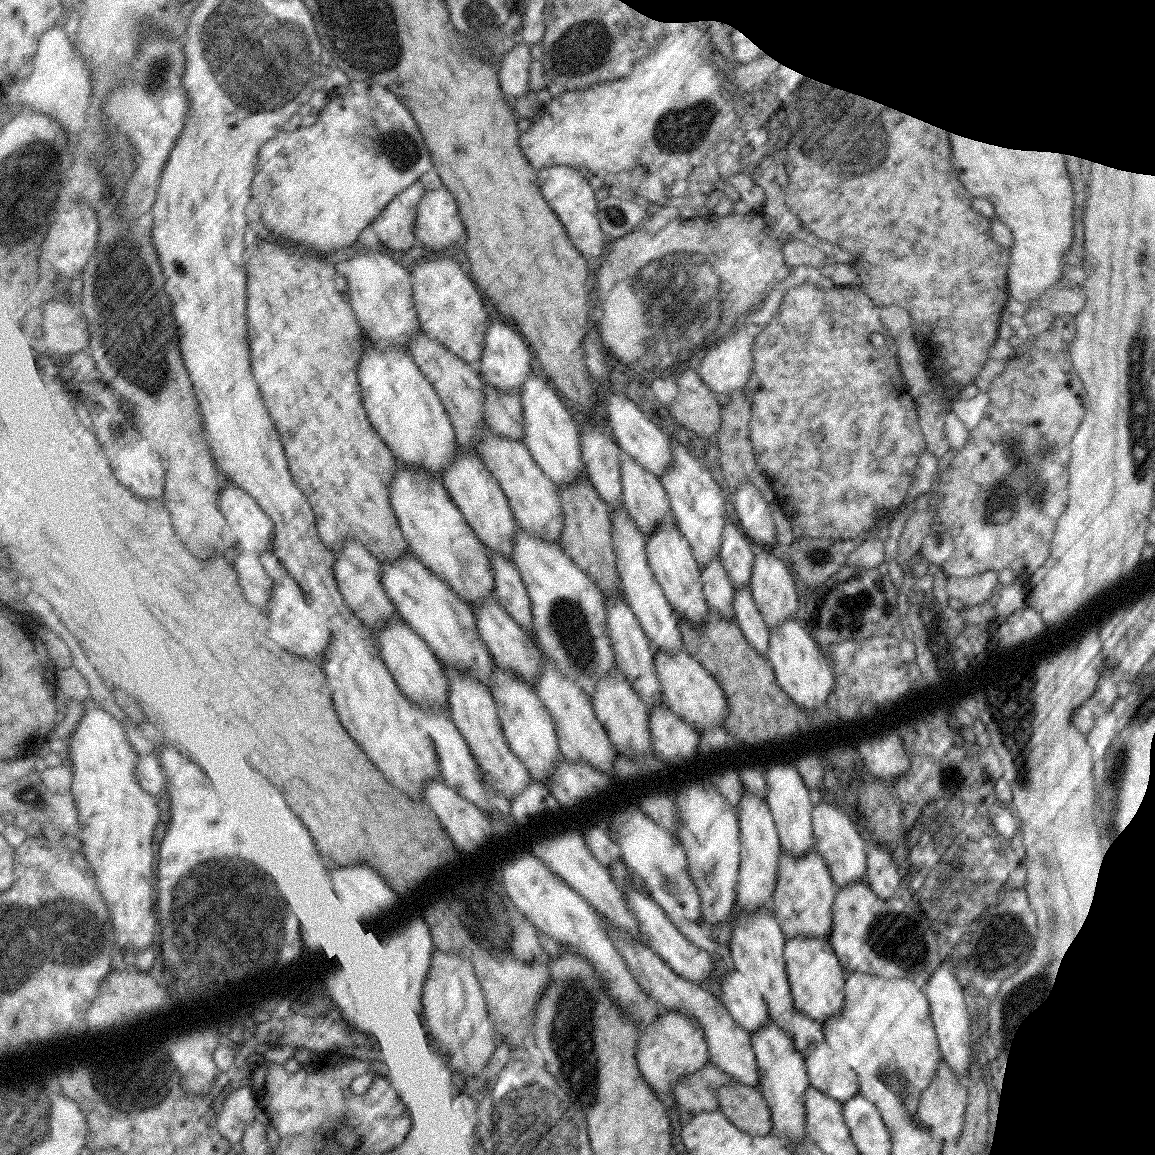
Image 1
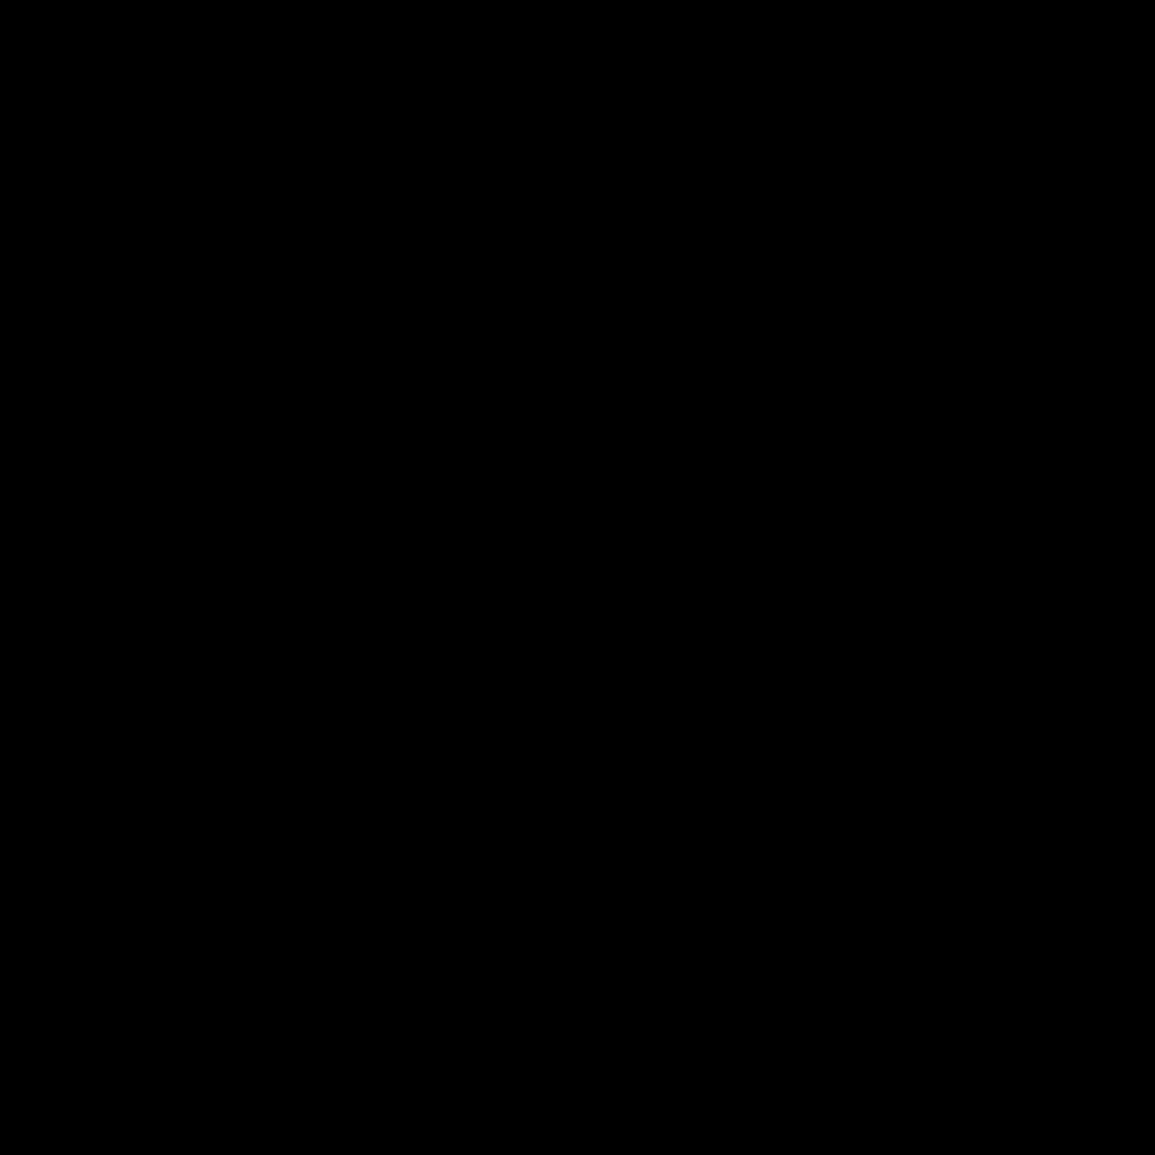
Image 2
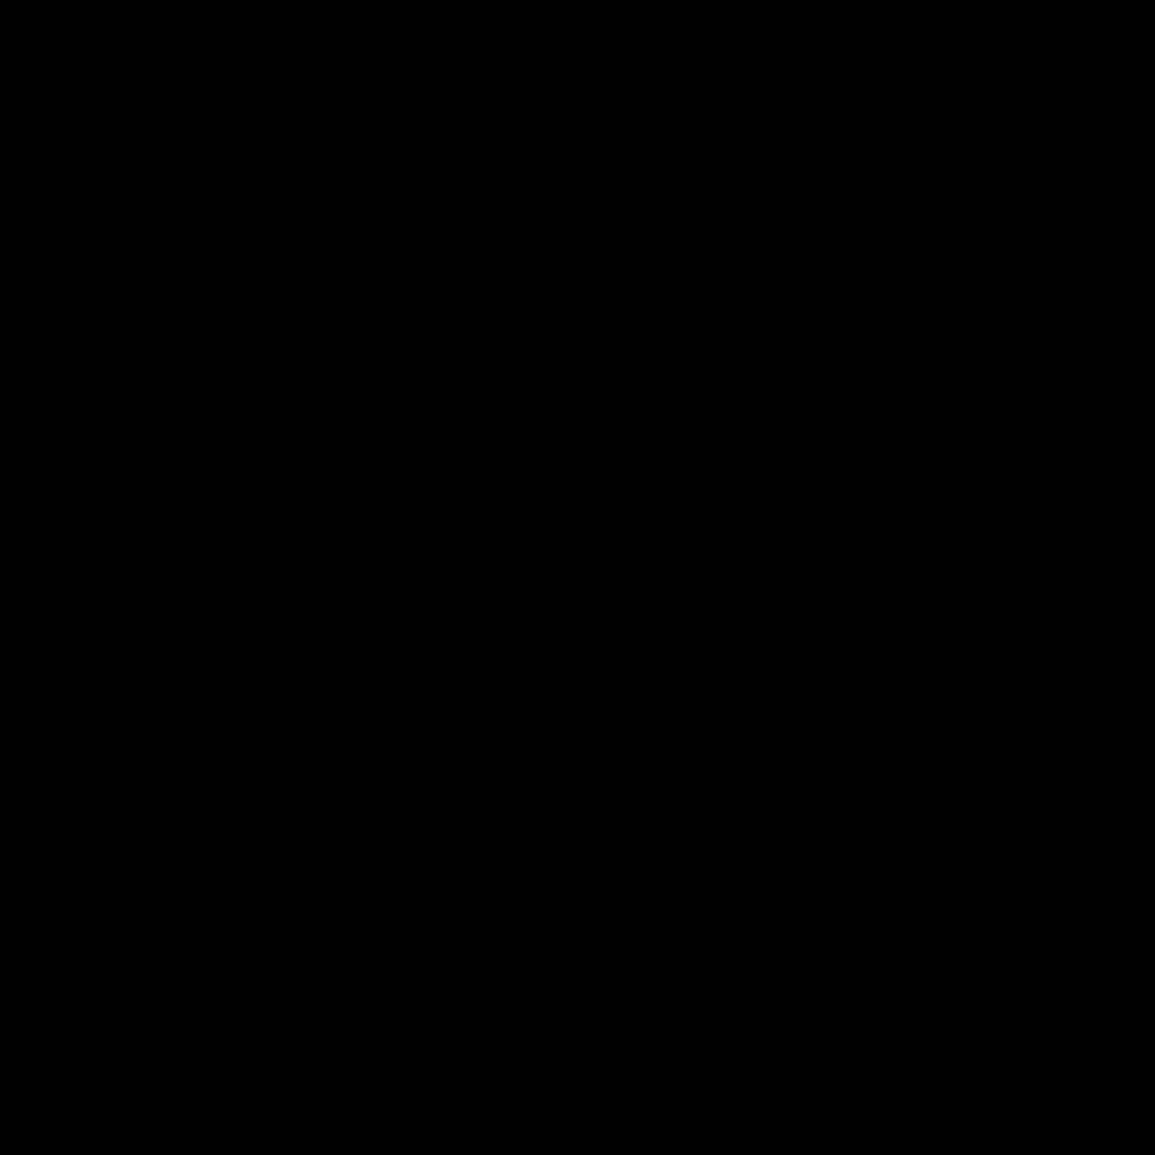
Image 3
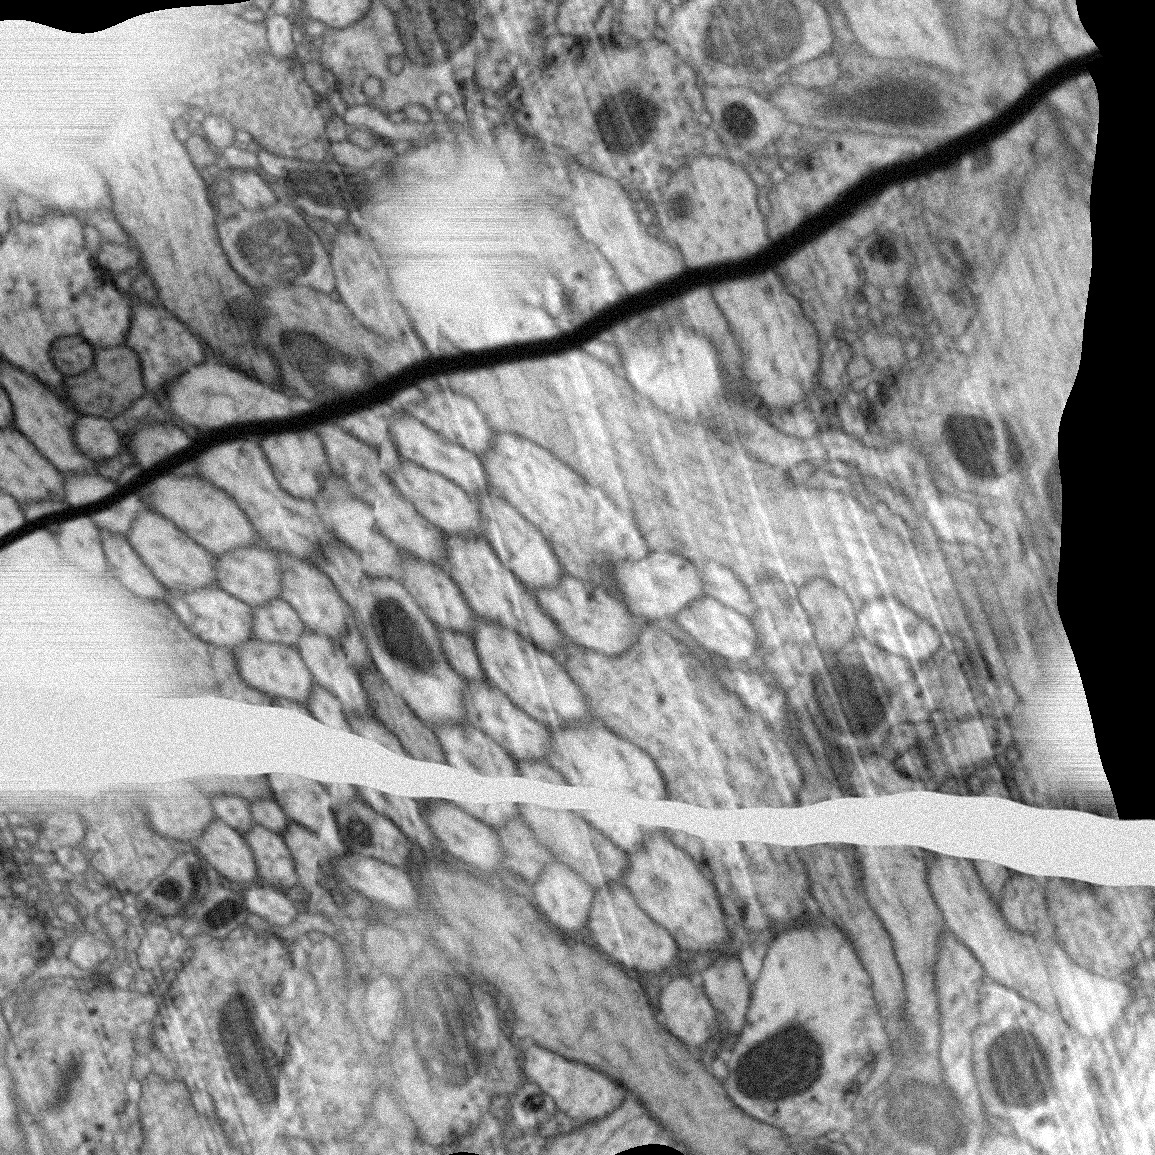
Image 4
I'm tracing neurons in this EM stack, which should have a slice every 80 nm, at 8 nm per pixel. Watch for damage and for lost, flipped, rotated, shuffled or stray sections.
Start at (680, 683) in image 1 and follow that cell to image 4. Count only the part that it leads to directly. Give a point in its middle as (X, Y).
(278, 671)

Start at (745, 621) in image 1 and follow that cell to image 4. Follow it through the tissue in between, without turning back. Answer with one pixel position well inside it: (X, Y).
(236, 812)

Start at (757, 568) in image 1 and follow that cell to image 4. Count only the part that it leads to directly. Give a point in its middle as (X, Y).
(228, 851)

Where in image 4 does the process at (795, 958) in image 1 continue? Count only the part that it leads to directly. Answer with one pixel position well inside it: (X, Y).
(10, 461)

